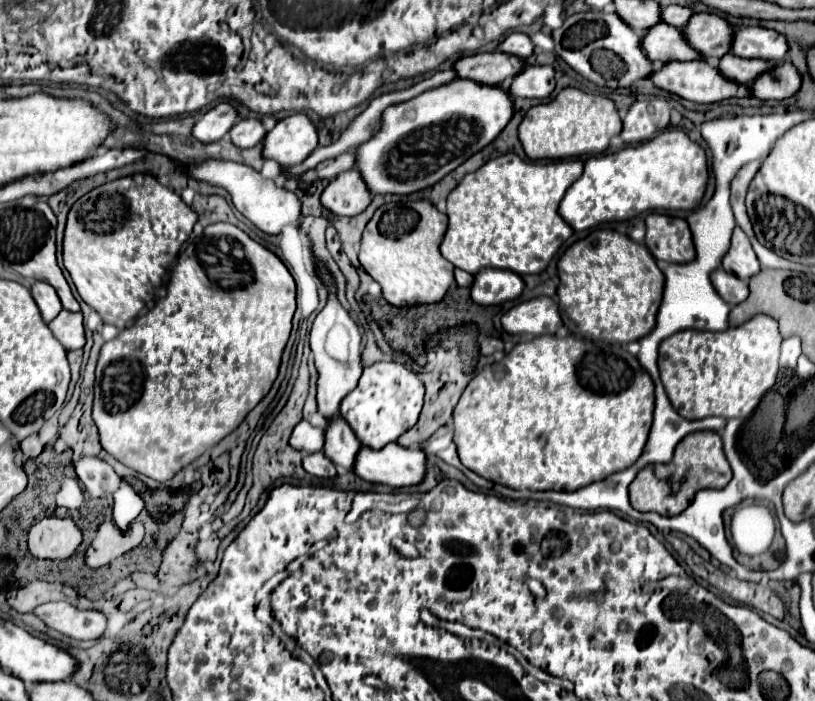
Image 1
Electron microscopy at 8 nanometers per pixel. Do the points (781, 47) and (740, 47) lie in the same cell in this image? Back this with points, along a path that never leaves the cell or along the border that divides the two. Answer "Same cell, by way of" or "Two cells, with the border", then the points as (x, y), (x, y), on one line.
Same cell, by way of (744, 36)

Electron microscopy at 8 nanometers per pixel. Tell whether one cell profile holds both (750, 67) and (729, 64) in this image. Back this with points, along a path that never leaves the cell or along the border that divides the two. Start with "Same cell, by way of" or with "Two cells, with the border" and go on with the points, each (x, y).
Same cell, by way of (740, 65)

